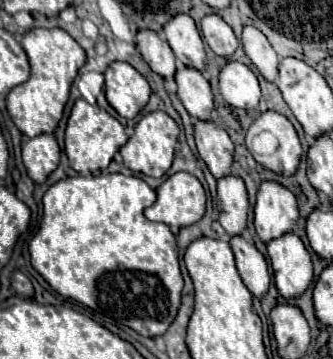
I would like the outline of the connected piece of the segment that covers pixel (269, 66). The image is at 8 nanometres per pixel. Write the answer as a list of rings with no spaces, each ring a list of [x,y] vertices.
[[[245,26],[243,34],[241,34],[241,44],[243,44],[245,54],[257,66],[257,70],[265,76],[265,80],[275,82],[279,56],[275,54],[275,50],[269,44],[269,40],[265,38],[265,34],[261,30],[257,30],[255,26]]]

